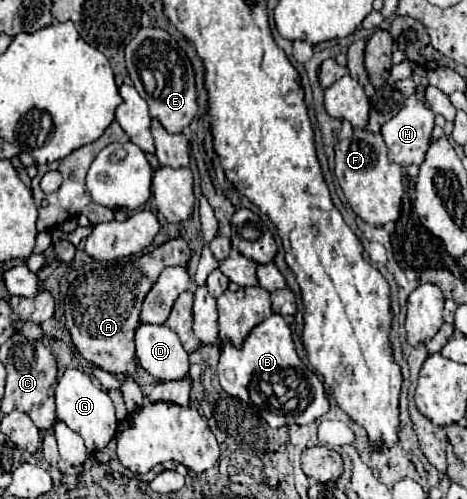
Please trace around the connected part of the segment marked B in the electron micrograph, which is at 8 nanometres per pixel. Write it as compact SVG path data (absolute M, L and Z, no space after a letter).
M281 314L261 322L245 340L243 348L225 344L219 358L221 388L249 406L271 426L279 428L295 418L295 424L311 424L329 412L329 398L319 376L309 370L297 356L291 328Z

